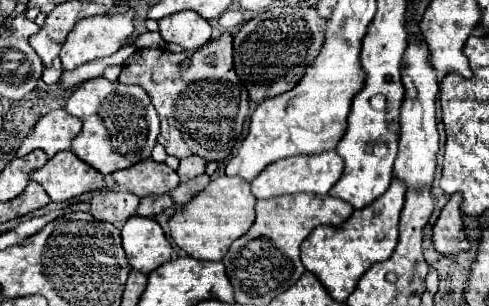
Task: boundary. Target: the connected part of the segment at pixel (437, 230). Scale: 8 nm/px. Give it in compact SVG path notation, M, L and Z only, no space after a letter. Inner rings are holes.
M460 194L450 196L448 204L440 212L432 228L432 244L444 256L454 256L454 254L470 250L470 240L466 238L464 224L462 224L460 204L462 204Z

